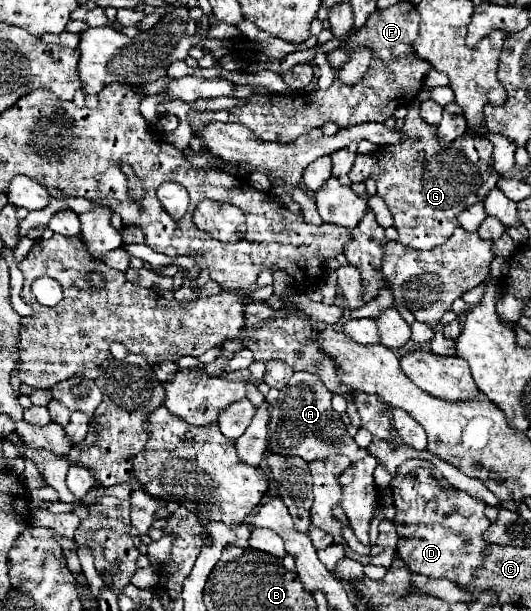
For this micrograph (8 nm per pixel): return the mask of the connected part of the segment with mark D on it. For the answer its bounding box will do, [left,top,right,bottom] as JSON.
[391,467,491,587]

